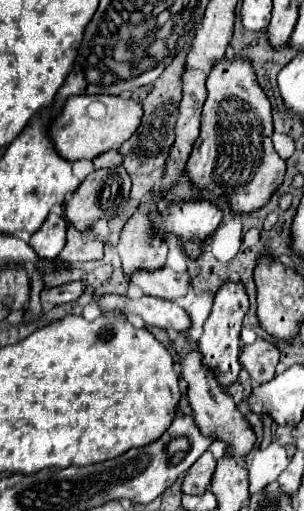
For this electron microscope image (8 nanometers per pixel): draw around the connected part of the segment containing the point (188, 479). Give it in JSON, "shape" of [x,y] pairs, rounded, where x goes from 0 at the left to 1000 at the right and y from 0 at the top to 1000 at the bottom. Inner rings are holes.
{"shape":[[[691,883],[664,886],[664,894],[625,914],[618,930],[599,941],[599,961],[612,969],[658,969],[678,965],[691,941],[697,941],[697,926],[711,918],[711,898],[697,894]]]}

